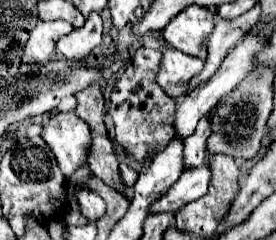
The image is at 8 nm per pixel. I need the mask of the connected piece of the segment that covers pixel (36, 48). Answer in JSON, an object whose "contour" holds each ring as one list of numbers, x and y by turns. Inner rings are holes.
{"contour":[[40,21,32,31,30,31,30,39,26,43,24,49,24,57,22,61,32,65,32,63,46,63,54,57,54,49,56,49,56,41,68,33,72,33,74,27,66,21,50,21,44,23]]}

